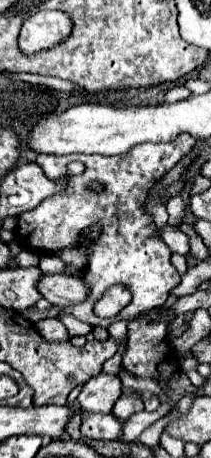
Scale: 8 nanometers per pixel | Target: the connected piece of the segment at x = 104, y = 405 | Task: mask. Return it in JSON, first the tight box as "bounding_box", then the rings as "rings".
{"bounding_box":[78,371,122,413],"rings":[[[100,371],[100,375],[94,375],[84,383],[78,395],[78,403],[82,409],[92,413],[112,413],[112,407],[120,393],[122,393],[120,377]]]}

